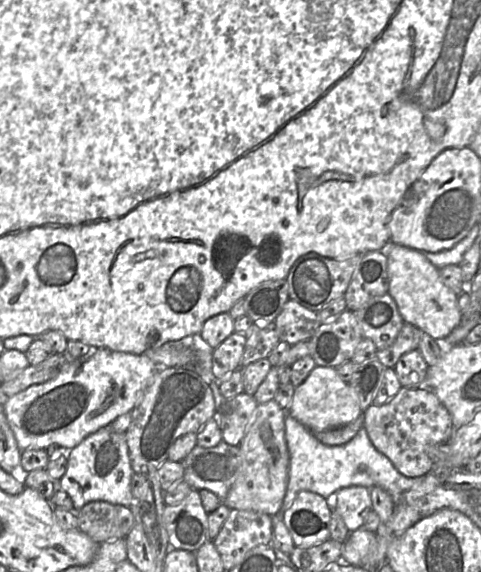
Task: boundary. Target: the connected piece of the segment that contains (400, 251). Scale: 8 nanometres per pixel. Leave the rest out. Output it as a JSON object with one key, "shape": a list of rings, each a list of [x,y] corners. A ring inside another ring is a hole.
{"shape":[[[395,244],[387,255],[389,289],[388,294],[396,302],[404,322],[428,333],[436,340],[444,340],[462,321],[458,297],[448,288],[436,268],[421,251]]]}

